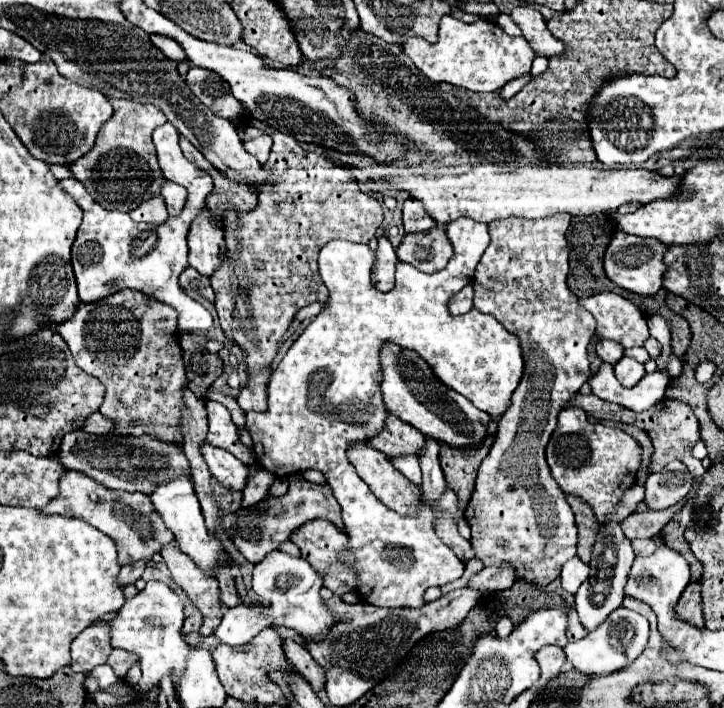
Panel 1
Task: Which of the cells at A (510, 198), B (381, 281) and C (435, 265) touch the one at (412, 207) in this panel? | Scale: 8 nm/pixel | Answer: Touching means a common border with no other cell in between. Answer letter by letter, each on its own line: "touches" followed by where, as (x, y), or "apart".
A: touches (425, 209)
B: apart
C: touches (421, 230)

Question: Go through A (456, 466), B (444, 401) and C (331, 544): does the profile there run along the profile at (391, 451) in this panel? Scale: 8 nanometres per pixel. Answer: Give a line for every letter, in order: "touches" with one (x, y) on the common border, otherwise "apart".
A: apart
B: touches (408, 424)
C: apart

